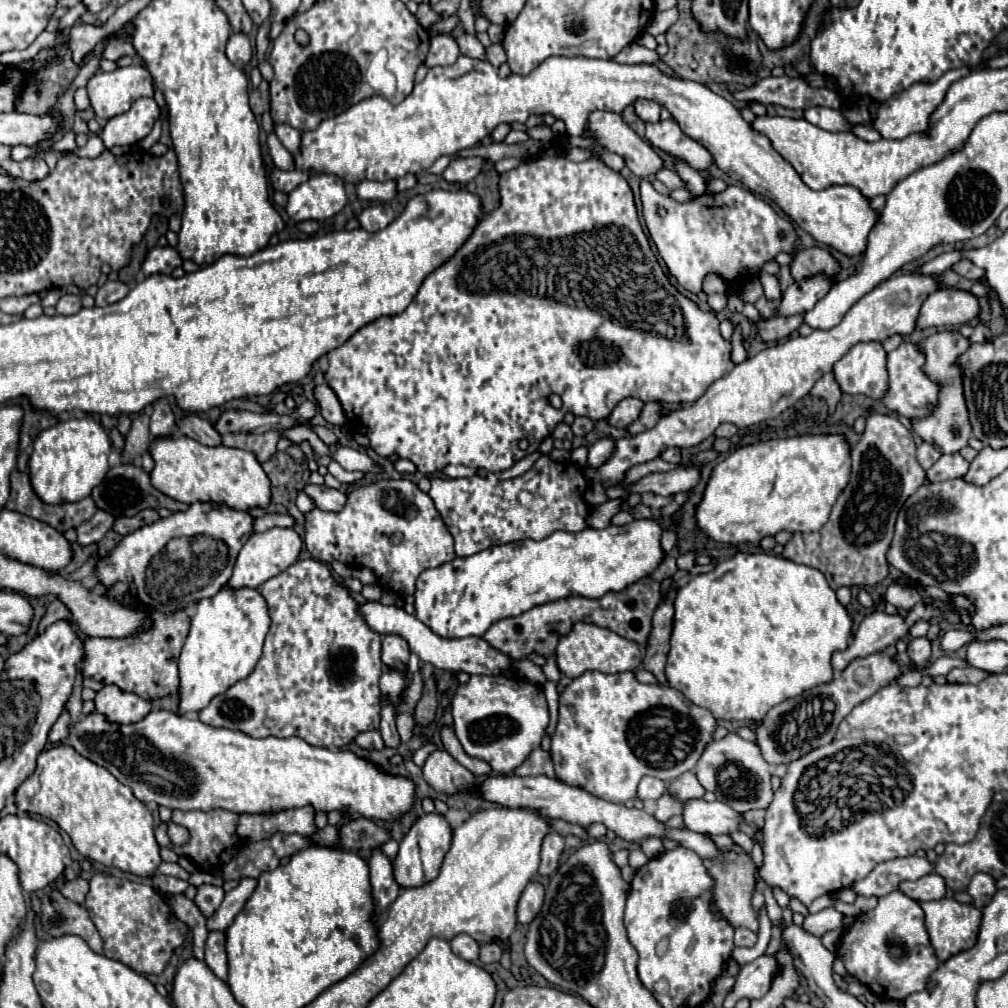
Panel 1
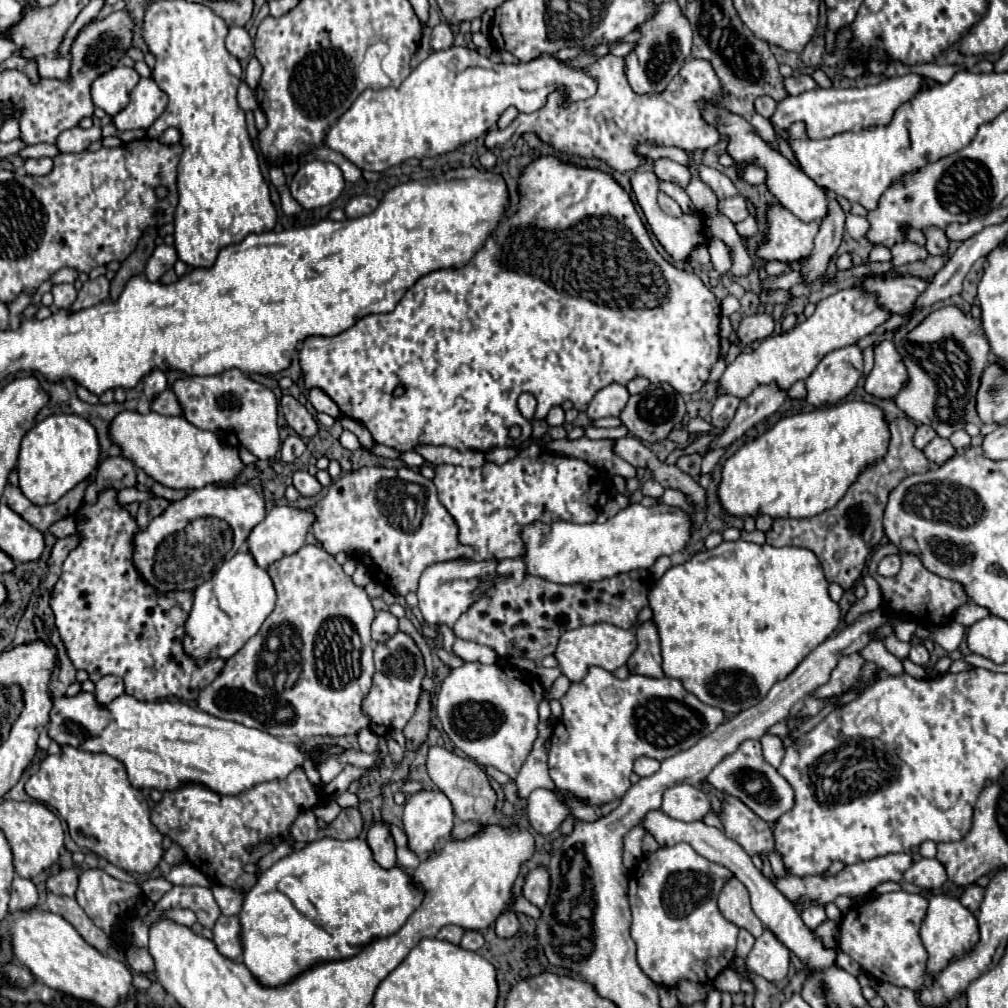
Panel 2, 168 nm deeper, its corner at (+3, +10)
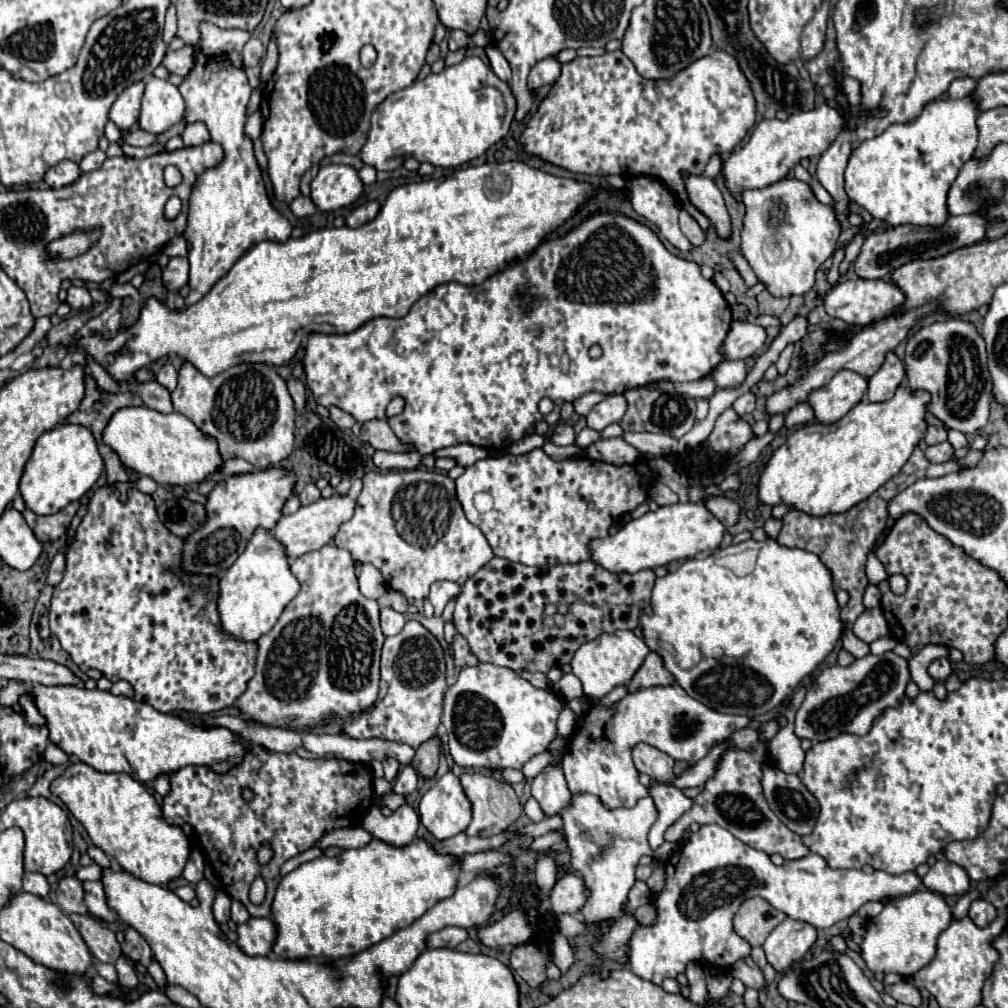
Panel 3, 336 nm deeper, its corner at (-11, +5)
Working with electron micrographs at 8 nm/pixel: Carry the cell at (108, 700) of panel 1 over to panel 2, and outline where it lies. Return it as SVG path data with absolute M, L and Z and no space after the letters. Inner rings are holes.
M103 676L97 684L95 684L95 698L99 704L107 706L111 700L115 700L117 696L121 696L125 692L123 680L117 676Z

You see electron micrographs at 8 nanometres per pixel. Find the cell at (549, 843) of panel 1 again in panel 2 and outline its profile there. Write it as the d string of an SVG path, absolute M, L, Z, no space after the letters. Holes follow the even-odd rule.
M537 788L527 798L527 812L537 834L551 834L567 818L569 808L565 802L561 802L561 798L555 796L555 792Z

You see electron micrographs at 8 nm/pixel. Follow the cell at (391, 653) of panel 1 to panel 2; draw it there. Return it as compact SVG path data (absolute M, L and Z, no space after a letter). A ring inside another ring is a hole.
M377 610L375 620L371 624L371 636L375 642L385 642L393 632L397 632L397 618L389 610Z

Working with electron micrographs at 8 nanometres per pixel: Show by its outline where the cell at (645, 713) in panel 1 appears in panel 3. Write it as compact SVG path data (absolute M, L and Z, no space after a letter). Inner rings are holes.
M681 685L647 687L635 693L627 693L625 699L609 707L591 703L589 711L577 721L577 727L563 753L563 773L567 787L573 795L591 793L597 795L607 809L621 809L635 805L641 797L649 795L649 789L641 785L639 771L631 761L631 749L637 743L647 743L671 755L675 761L699 761L713 745L729 739L737 729L747 727L751 719L741 715L727 715L709 709L701 701L687 695Z

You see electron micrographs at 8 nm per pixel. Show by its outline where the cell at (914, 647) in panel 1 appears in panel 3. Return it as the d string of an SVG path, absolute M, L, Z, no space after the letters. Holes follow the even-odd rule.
M935 659L929 665L929 675L933 679L947 679L951 675L951 663L949 663L949 659Z

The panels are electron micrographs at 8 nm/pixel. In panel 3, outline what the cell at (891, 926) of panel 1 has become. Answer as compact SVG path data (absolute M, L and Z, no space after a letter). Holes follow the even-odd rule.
M915 891L885 905L885 909L869 919L863 937L861 957L873 973L897 973L911 977L931 963L935 957L937 935L951 923L951 909L939 893Z

